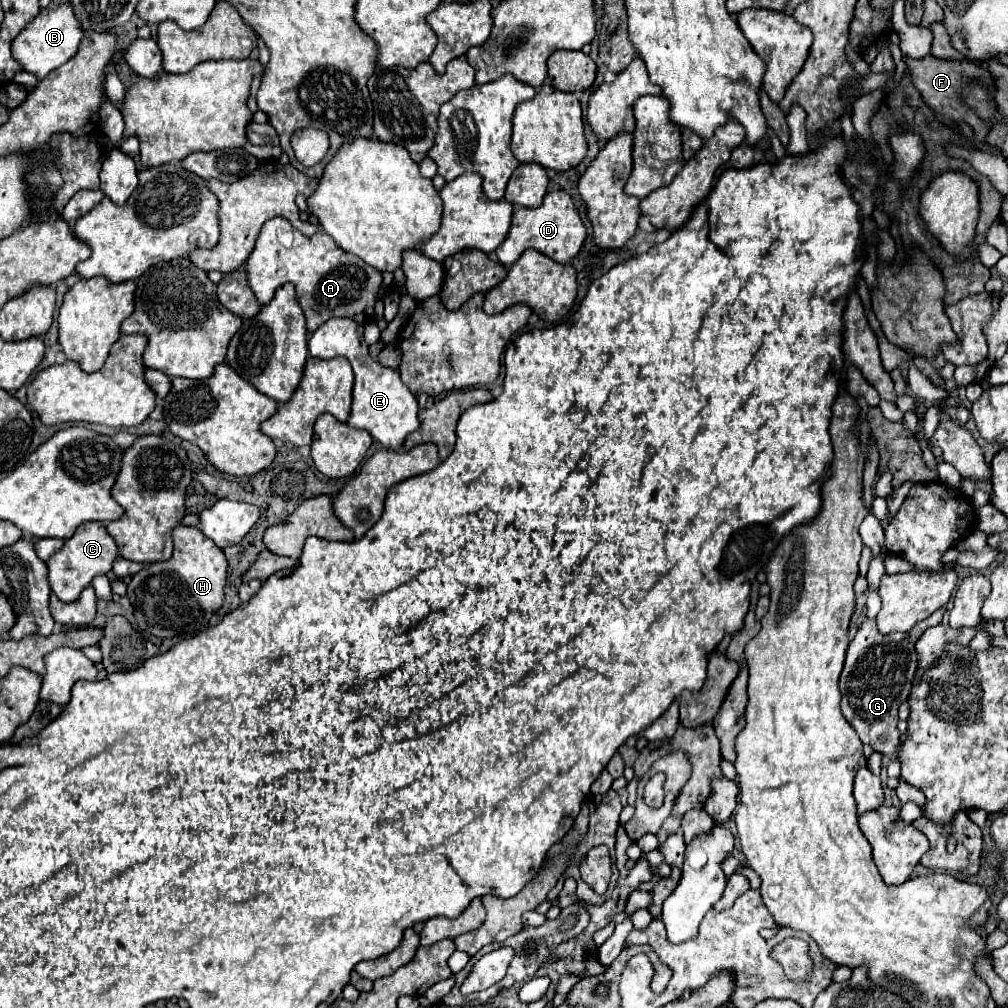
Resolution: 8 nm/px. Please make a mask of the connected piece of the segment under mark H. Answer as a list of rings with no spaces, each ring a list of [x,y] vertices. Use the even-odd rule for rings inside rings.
[[[178,526],[172,532],[174,554],[166,562],[142,568],[128,584],[128,598],[140,630],[160,640],[192,638],[206,630],[210,618],[220,610],[226,586],[228,562],[224,552],[194,526]]]

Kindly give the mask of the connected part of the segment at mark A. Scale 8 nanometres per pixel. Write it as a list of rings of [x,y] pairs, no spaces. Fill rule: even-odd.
[[[280,216],[264,224],[246,266],[250,288],[260,304],[268,304],[272,300],[276,286],[284,282],[296,284],[296,296],[310,332],[334,316],[352,318],[358,324],[370,322],[374,316],[376,298],[382,290],[382,274],[368,266],[362,258],[340,250],[324,230],[318,230],[314,236],[304,236]]]

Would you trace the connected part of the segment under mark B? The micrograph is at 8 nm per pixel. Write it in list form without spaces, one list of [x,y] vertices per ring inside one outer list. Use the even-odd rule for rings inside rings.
[[[50,2],[48,8],[40,10],[40,14],[14,38],[12,42],[12,54],[22,64],[24,70],[34,72],[40,80],[68,62],[80,46],[80,40],[84,36],[84,30],[80,30],[80,22],[76,22],[76,14],[72,10],[70,2]]]

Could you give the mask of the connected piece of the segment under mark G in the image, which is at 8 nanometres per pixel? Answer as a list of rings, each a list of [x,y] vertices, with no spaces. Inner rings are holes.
[[[942,606],[924,622],[918,622],[918,626],[914,626],[908,634],[882,636],[876,628],[876,622],[866,620],[858,628],[854,640],[850,642],[844,670],[840,676],[842,714],[856,730],[862,744],[870,744],[876,752],[884,756],[890,756],[896,752],[896,748],[900,748],[900,732],[896,728],[898,706],[908,700],[912,684],[914,684],[914,674],[916,674],[914,644],[926,628],[942,622],[942,616],[946,610],[948,608]]]

